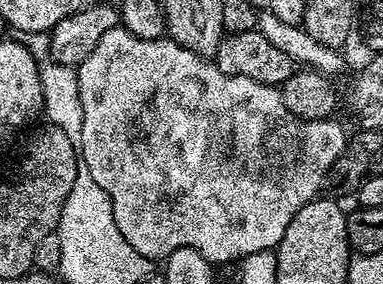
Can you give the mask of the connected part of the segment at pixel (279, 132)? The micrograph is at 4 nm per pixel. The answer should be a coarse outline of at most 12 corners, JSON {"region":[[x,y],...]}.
{"region":[[118,24],[84,170],[146,260],[272,251],[347,130]]}

